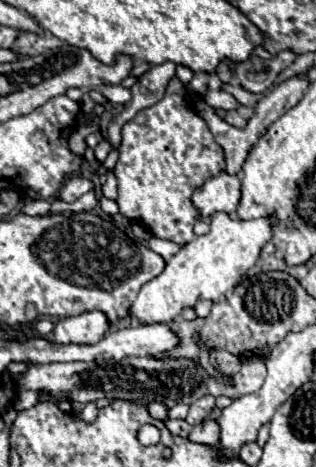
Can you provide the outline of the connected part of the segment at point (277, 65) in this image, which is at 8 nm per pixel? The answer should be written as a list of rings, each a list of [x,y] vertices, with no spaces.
[[[284,49],[284,51],[280,51],[276,55],[276,59],[270,59],[270,61],[264,61],[264,59],[258,59],[258,57],[250,57],[248,61],[238,63],[234,73],[236,73],[238,81],[242,83],[242,87],[246,91],[262,93],[262,91],[266,91],[268,87],[274,85],[278,73],[282,69],[286,69],[288,65],[292,65],[294,59],[296,59],[296,53],[290,51],[290,49]]]

